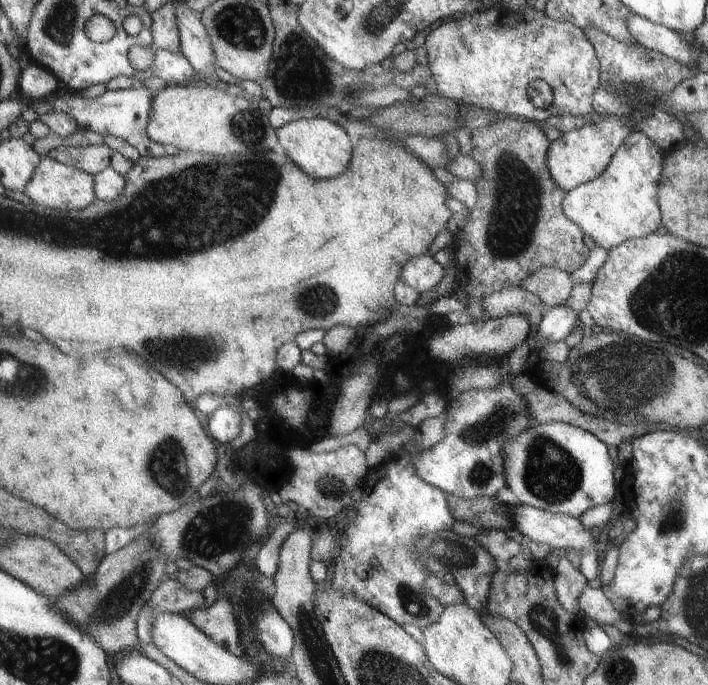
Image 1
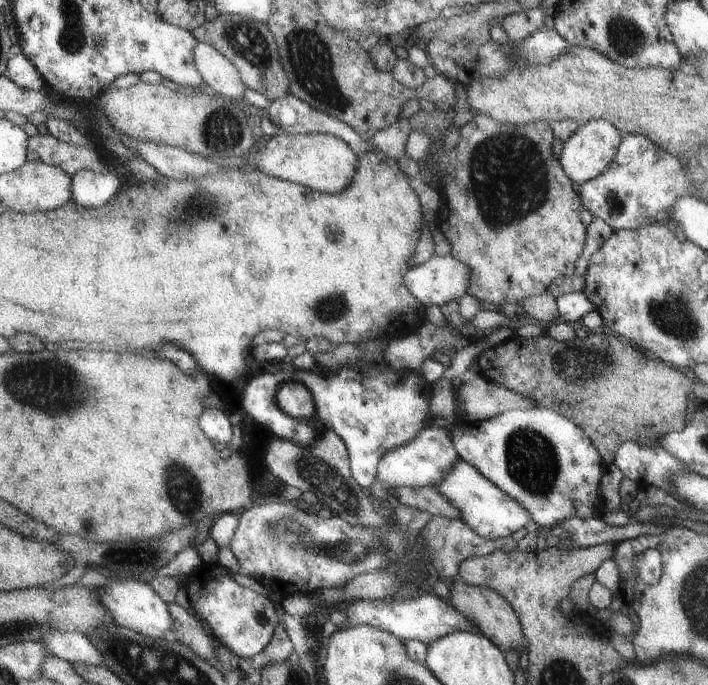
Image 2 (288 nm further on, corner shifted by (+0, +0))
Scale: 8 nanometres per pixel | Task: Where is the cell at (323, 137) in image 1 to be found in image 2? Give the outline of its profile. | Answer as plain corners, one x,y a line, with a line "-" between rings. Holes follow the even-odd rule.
279,134
279,136
271,136
271,140
261,150
255,150
245,162
255,164
259,170
263,170
269,176
297,182
297,184
303,184
311,190
329,194
329,192
341,192
353,184
355,174
359,172
359,160
361,158
351,148
351,144
347,144
347,140
341,140
335,134

